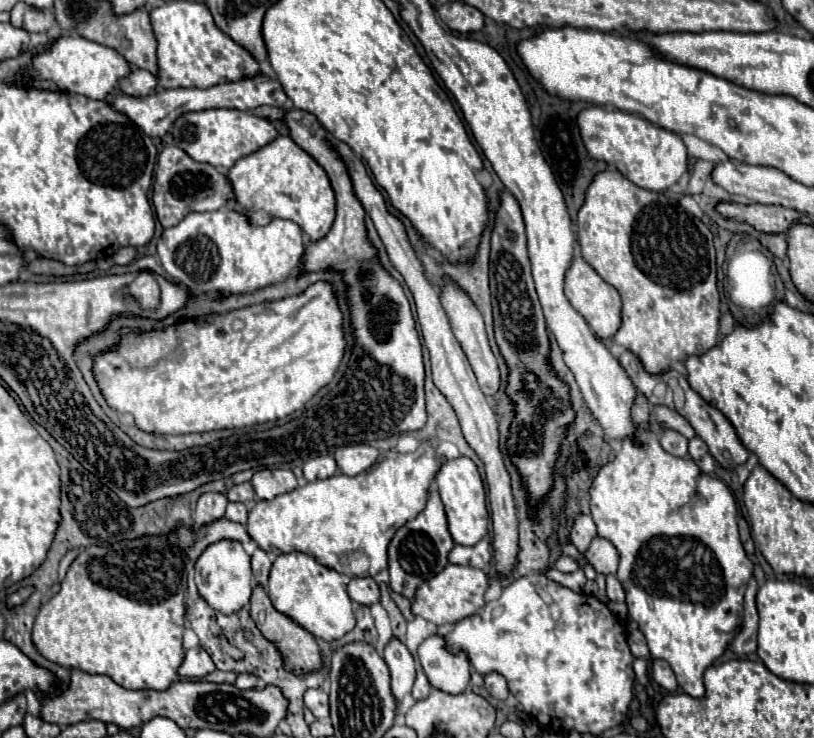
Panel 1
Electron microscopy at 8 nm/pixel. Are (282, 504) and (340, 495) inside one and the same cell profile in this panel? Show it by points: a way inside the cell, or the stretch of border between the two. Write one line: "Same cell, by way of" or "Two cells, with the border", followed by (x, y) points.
Same cell, by way of (302, 508)

